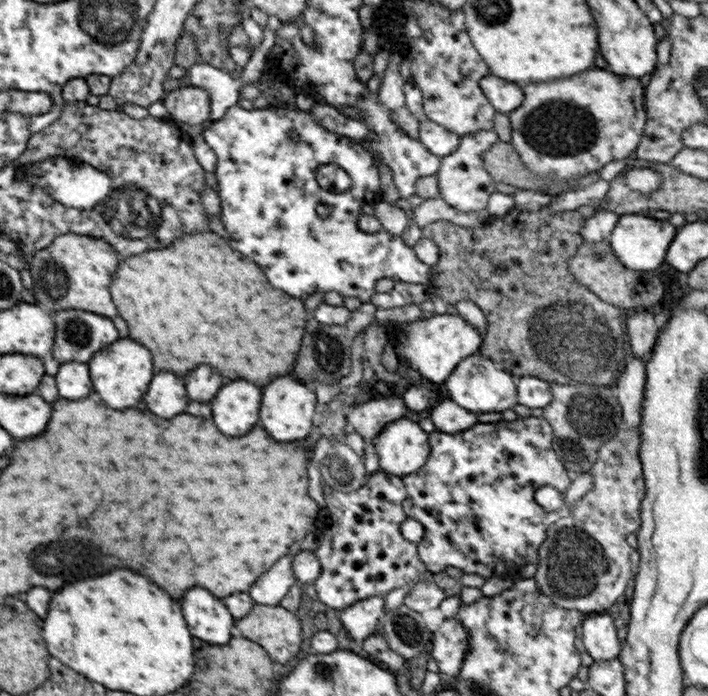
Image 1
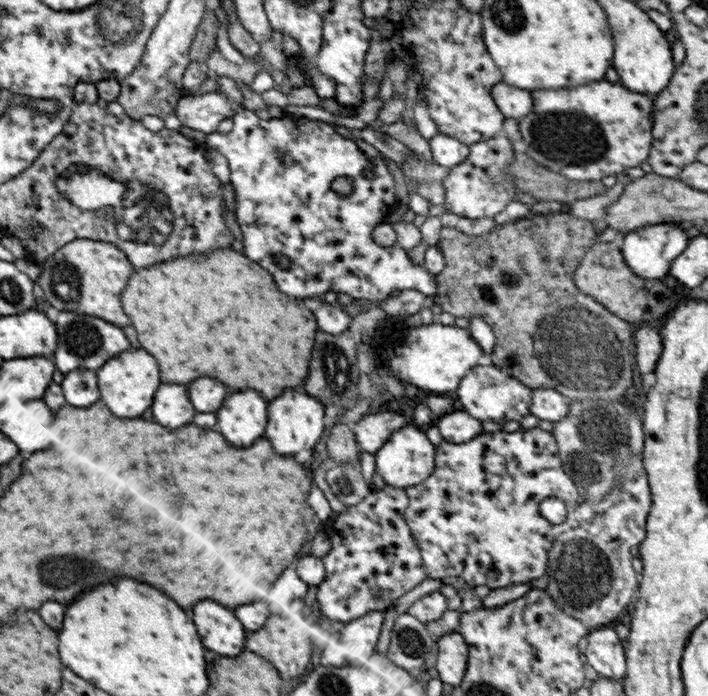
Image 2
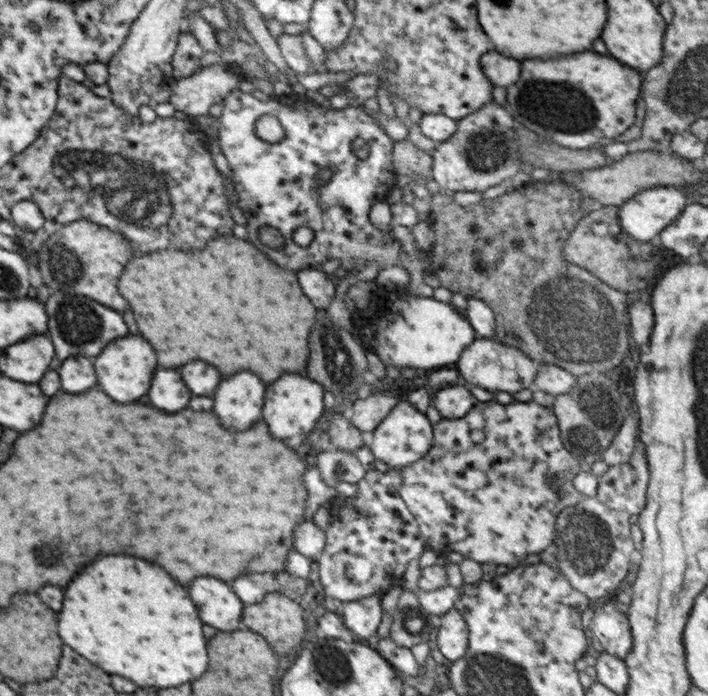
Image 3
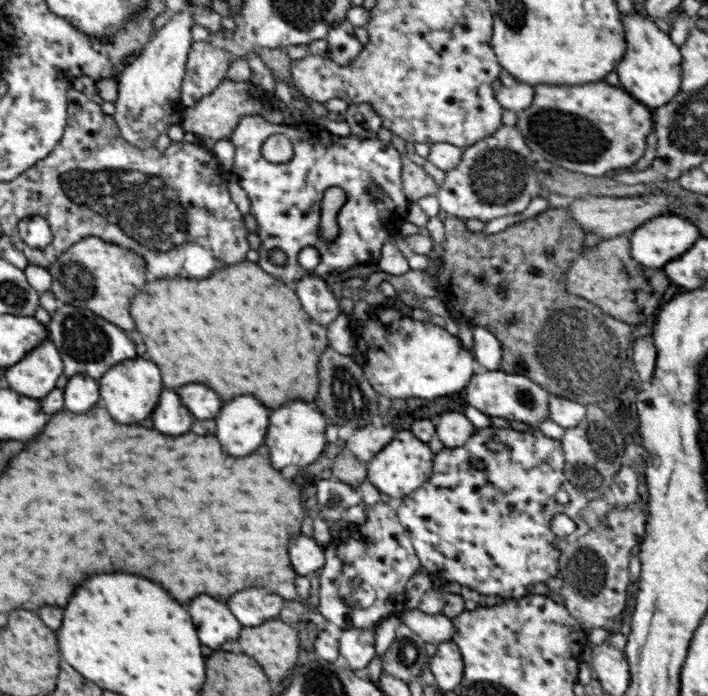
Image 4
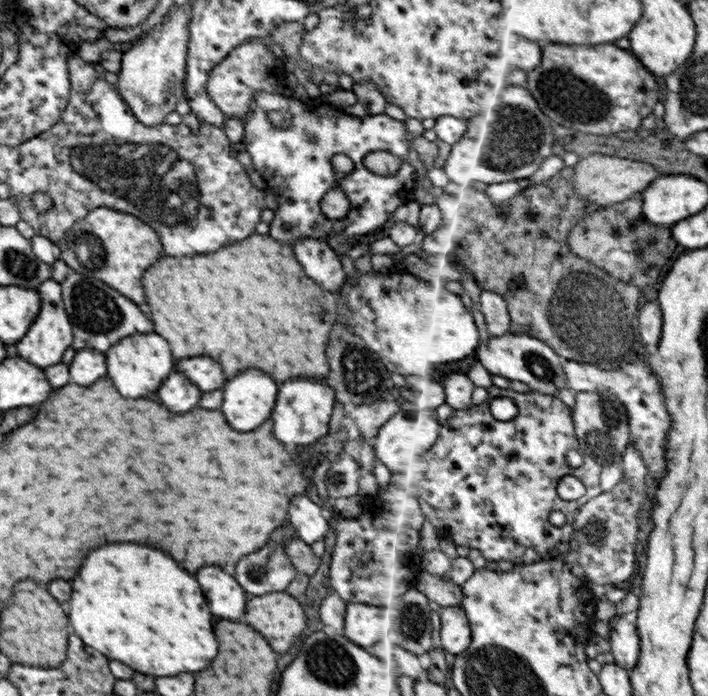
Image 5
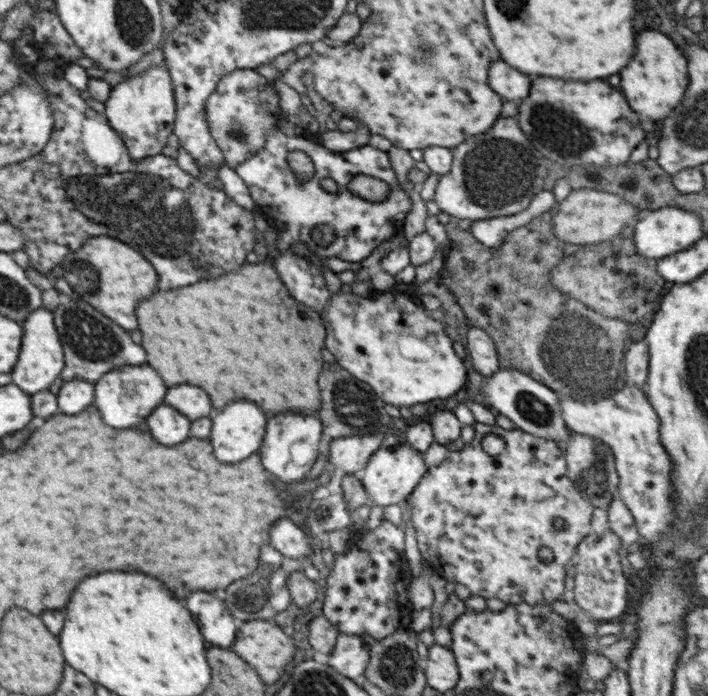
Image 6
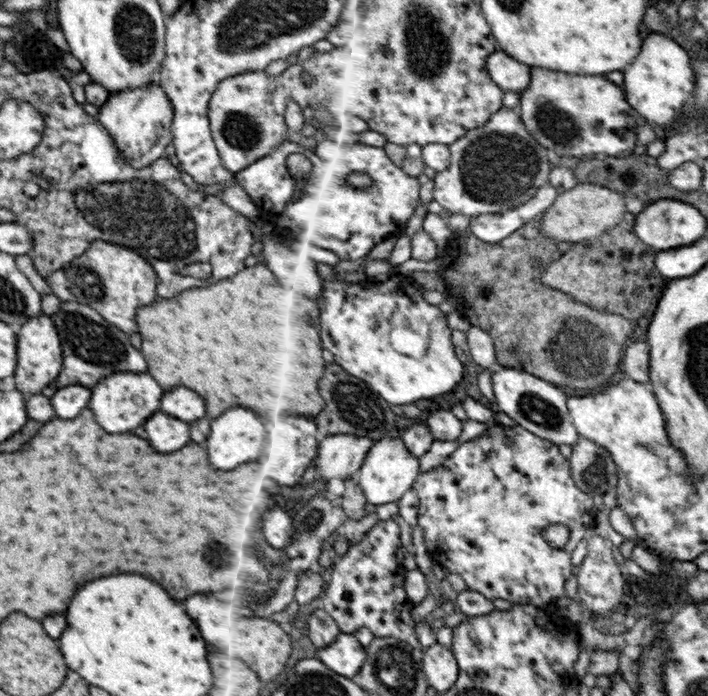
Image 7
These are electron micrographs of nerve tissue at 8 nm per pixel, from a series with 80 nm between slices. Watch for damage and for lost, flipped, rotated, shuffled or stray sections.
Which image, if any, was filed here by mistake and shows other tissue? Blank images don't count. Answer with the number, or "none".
none

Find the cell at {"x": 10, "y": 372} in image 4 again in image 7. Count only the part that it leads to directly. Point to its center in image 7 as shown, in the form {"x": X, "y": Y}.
{"x": 39, "y": 350}

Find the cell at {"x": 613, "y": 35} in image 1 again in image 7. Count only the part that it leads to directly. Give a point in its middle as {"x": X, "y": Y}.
{"x": 659, "y": 84}

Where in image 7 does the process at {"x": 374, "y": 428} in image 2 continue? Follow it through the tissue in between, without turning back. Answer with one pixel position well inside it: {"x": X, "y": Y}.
{"x": 340, "y": 457}

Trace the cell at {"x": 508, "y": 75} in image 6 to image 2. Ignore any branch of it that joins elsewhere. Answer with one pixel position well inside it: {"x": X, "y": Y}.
{"x": 514, "y": 104}

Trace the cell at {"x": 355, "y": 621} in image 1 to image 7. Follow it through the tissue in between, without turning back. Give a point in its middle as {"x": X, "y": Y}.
{"x": 346, "y": 657}

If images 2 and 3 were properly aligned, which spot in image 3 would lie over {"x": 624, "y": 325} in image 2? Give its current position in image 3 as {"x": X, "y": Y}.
{"x": 620, "y": 296}

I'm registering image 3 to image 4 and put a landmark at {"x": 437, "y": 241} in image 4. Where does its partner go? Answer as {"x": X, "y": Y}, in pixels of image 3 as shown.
{"x": 428, "y": 214}

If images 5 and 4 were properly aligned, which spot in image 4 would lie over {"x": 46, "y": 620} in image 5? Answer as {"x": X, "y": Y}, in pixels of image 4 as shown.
{"x": 37, "y": 648}

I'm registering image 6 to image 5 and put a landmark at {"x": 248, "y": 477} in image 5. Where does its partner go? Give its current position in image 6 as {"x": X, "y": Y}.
{"x": 239, "y": 506}

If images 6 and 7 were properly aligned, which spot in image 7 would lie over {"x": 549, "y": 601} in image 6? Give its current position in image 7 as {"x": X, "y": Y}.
{"x": 550, "y": 597}

